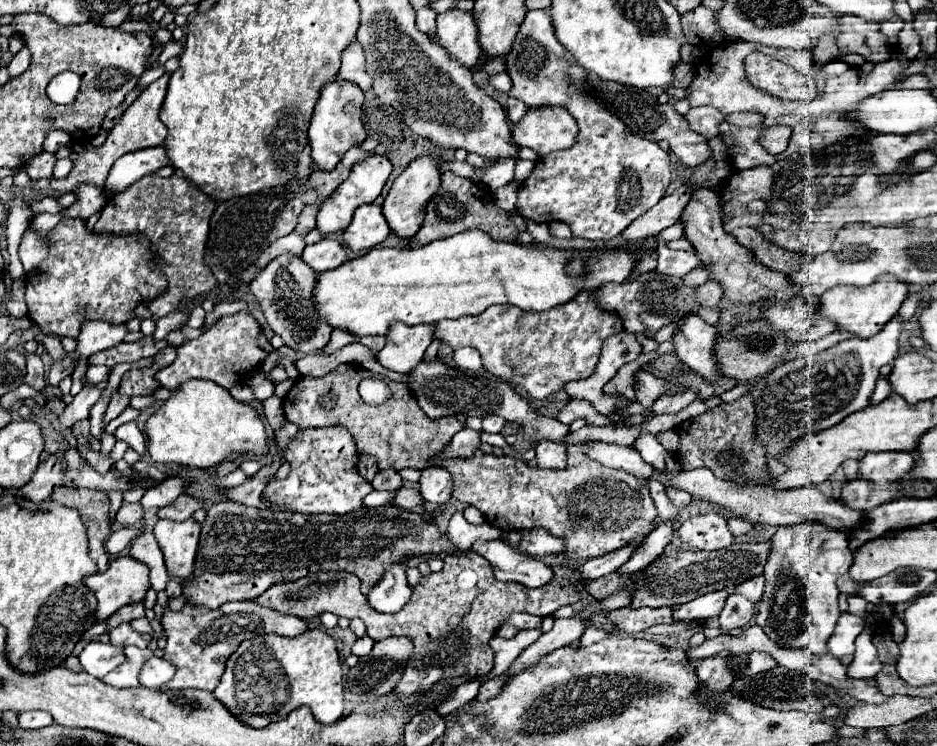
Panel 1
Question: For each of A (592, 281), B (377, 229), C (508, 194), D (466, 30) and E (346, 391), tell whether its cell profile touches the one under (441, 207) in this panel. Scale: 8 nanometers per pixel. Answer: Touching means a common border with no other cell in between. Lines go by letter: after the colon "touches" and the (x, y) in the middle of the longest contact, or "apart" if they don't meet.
A: touches (465, 231)
B: apart
C: touches (497, 205)
D: apart
E: apart

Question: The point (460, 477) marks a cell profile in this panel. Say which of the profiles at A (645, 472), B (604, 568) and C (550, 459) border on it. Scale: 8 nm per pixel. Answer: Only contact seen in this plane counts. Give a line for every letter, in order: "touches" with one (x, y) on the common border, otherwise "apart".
A: touches (612, 467)
B: touches (616, 549)
C: touches (555, 469)

